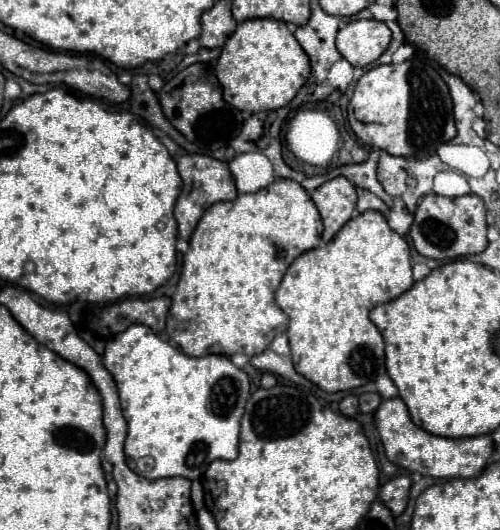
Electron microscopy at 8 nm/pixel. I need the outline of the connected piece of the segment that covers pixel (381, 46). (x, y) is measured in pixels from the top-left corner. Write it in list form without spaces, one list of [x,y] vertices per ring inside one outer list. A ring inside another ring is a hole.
[[[360,19],[338,31],[336,47],[352,67],[366,67],[388,49],[390,39],[392,31],[386,23],[376,19]]]

